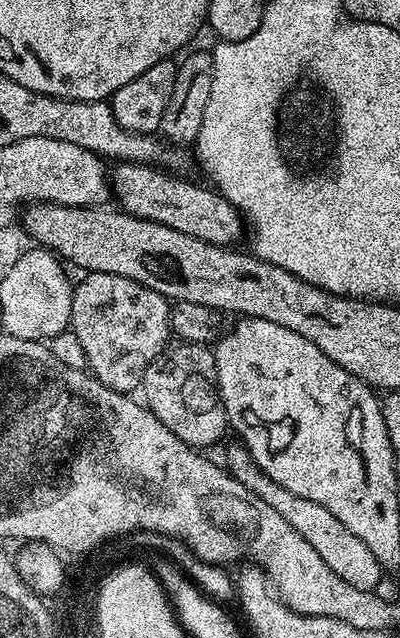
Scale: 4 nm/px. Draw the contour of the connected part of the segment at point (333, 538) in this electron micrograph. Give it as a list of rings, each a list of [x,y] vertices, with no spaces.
[[[235,446],[228,451],[228,474],[237,479],[247,491],[266,501],[266,505],[276,510],[285,521],[290,521],[290,525],[294,525],[294,529],[298,529],[298,533],[302,533],[302,537],[314,545],[318,557],[322,557],[322,561],[326,561],[326,565],[330,565],[330,569],[334,569],[342,581],[350,581],[350,585],[358,585],[358,589],[375,591],[382,578],[382,568],[374,553],[370,553],[370,549],[366,549],[366,545],[362,545],[362,541],[358,541],[358,537],[354,537],[354,533],[350,533],[350,529],[346,529],[346,525],[342,525],[342,521],[338,521],[330,509],[322,509],[322,505],[314,505],[314,501],[306,501],[306,497],[294,497],[290,489],[282,489],[282,485],[270,481],[270,477],[262,473],[244,446]]]

